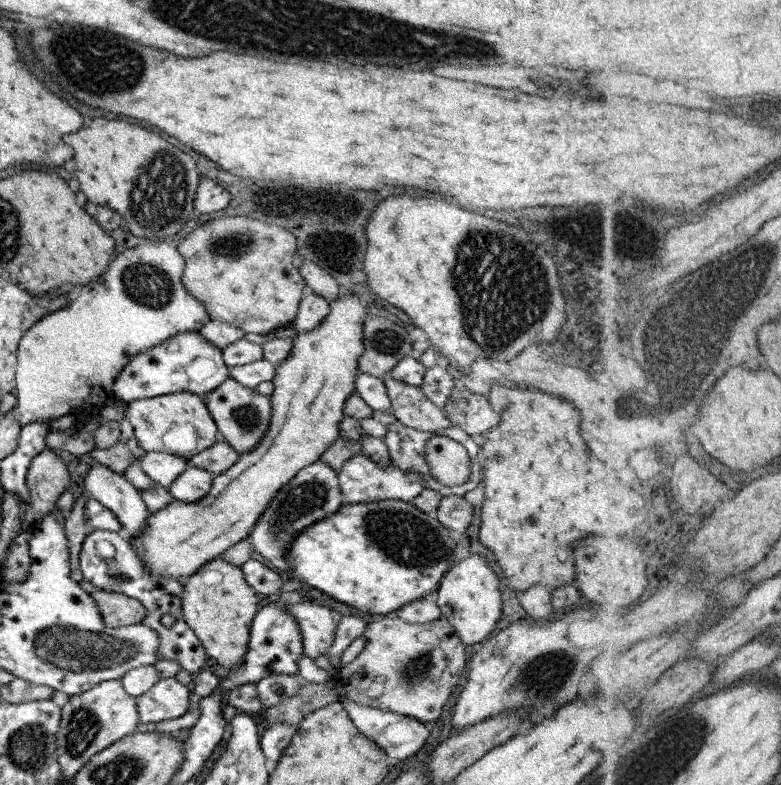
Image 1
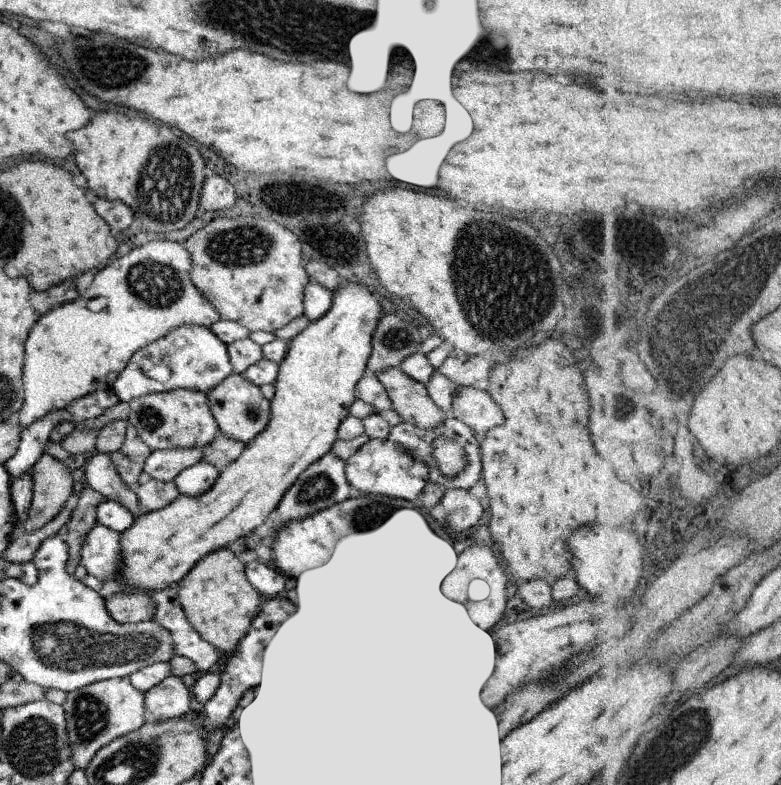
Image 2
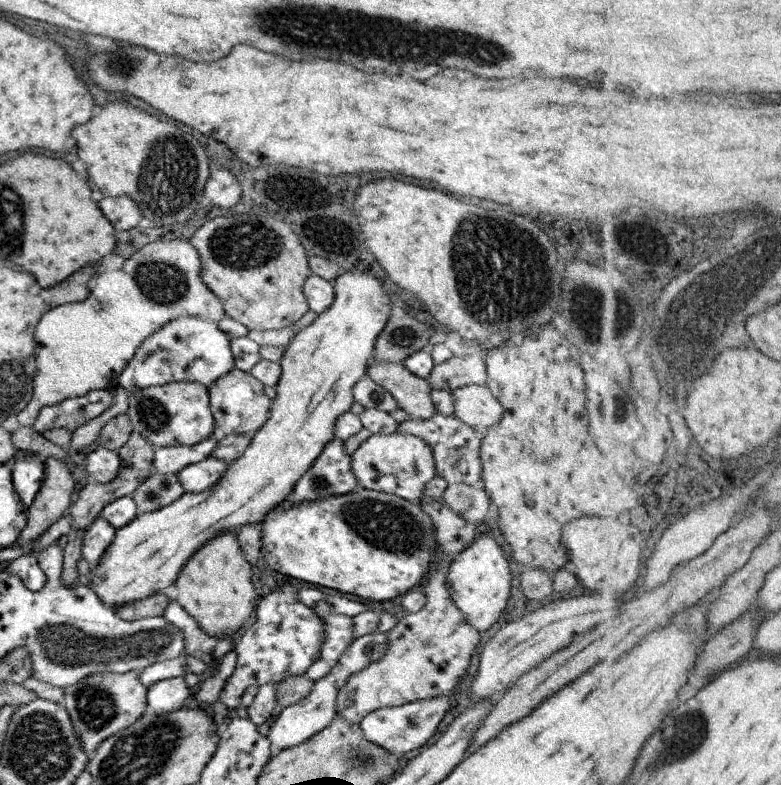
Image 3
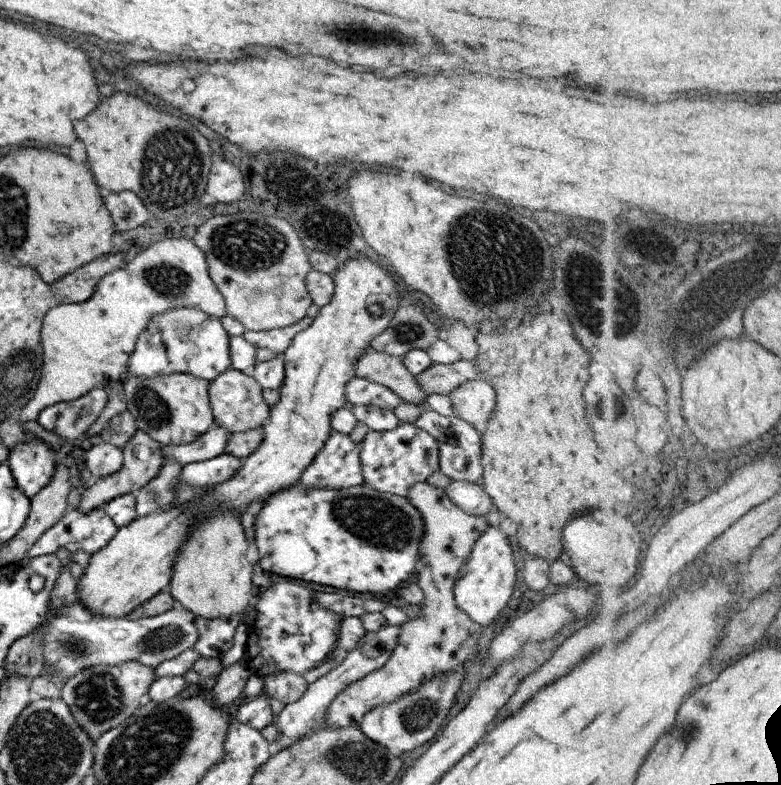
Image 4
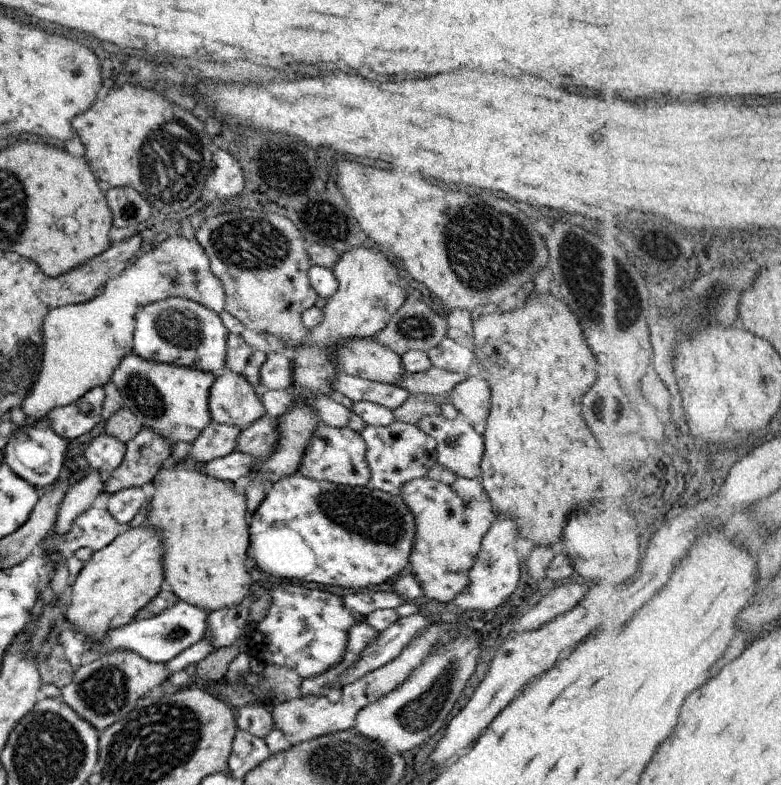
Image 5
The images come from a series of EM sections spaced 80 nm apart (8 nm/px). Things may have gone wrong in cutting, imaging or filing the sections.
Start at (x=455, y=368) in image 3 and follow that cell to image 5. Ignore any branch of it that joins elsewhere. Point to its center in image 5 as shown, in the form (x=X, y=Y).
(x=435, y=382)

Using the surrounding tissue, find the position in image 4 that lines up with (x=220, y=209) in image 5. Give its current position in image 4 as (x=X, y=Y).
(x=220, y=209)

